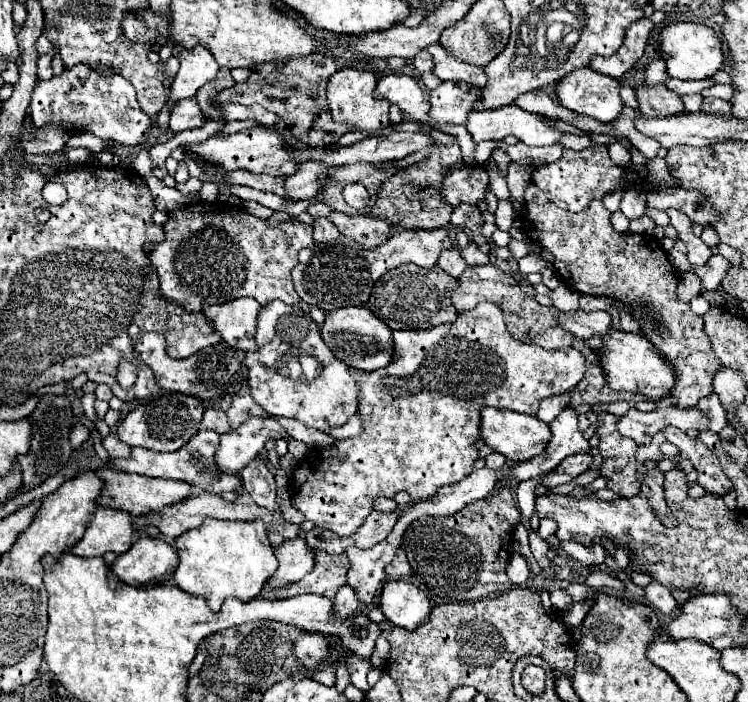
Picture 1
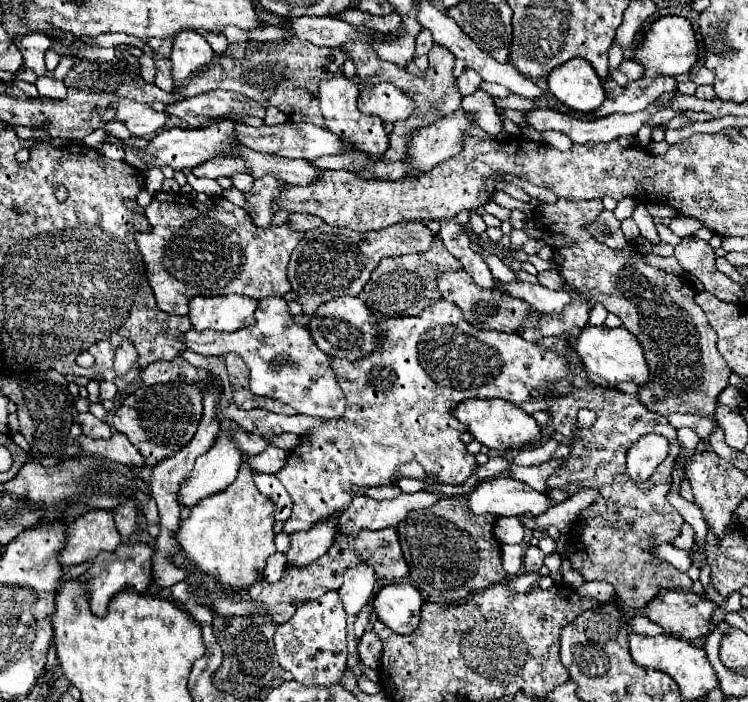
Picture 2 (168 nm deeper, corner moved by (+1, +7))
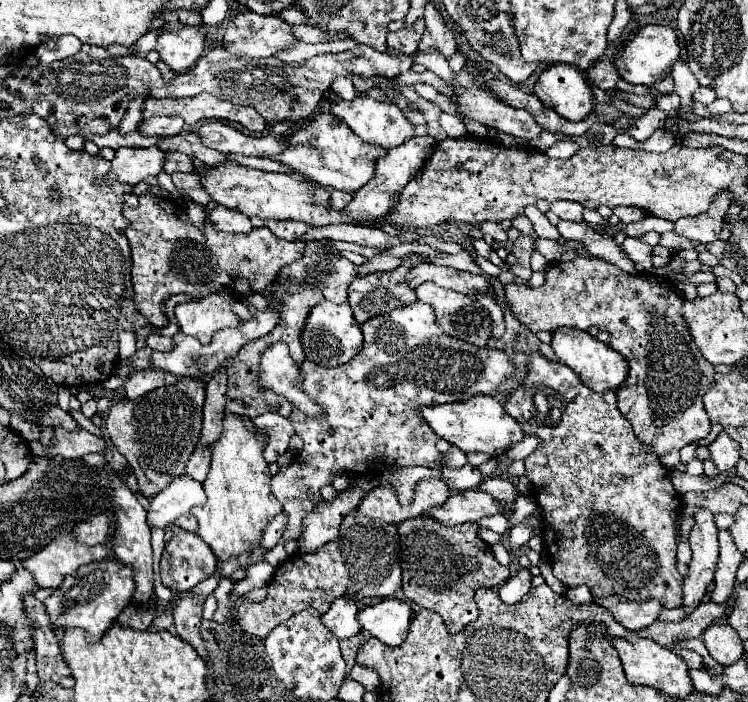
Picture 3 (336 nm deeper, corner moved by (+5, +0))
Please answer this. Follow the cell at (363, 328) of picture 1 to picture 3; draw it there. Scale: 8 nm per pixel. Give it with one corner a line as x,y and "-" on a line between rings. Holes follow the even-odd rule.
319,303
311,309
307,323
301,333
303,351
309,361
325,365
325,367
339,367
347,361
351,361
357,351
363,345
363,333
359,329
359,323
353,319
353,313
347,303

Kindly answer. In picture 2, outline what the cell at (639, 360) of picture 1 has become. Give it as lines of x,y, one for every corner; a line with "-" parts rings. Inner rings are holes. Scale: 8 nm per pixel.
585,326
581,336
575,340
573,348
579,352
587,372
601,378
607,386
617,386
621,382
633,382
637,386
645,386
645,382
649,380
649,366
643,356
641,344
623,326
619,328

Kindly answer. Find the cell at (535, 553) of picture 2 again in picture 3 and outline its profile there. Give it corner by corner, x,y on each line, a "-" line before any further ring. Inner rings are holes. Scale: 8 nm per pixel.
521,567
515,577
499,587
499,597
505,605
517,605
531,591
531,573
527,567

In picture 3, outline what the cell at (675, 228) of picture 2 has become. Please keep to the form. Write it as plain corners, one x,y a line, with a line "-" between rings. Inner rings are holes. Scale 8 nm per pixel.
723,189
713,197
709,211
699,213
695,217
677,219
675,221
675,233
683,235
691,241
697,241
697,243
709,243
709,241
719,239
719,233
723,227
723,217
725,217
729,205
731,205
729,191

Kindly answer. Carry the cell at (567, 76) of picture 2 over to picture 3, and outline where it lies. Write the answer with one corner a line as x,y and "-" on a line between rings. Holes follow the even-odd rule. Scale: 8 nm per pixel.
573,65
547,67
539,75
533,93
545,107
555,109
569,121
581,121
593,109
591,87
585,81
585,75

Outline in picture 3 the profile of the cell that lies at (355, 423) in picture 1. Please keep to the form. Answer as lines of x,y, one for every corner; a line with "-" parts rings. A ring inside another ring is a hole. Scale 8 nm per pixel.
263,413
259,417
255,417
253,423
257,429
267,431
269,443
265,447
265,459
269,463
275,463
275,459
287,451
289,441
291,441
293,429
291,429
289,421
277,413

